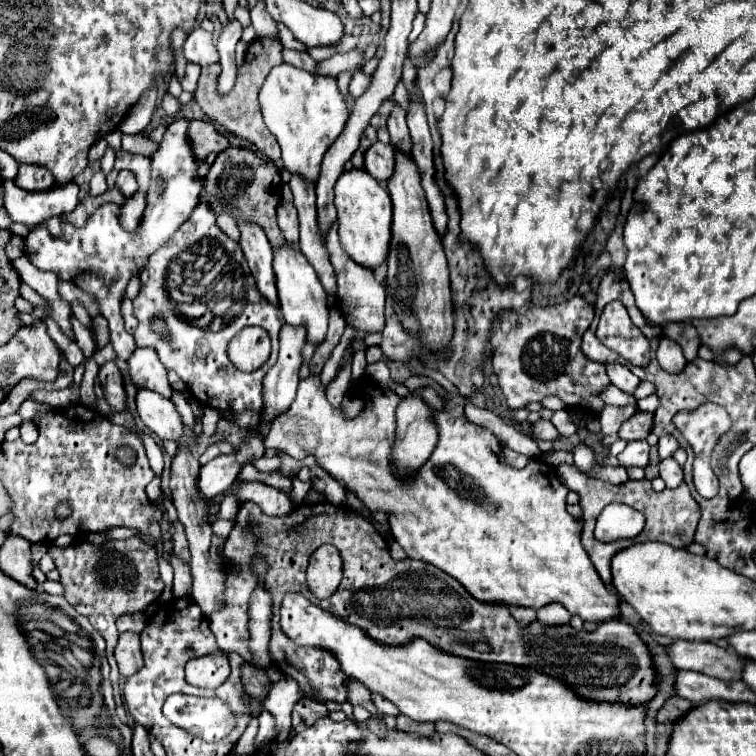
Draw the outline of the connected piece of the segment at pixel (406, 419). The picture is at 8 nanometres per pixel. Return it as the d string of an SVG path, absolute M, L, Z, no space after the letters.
M404 397L396 409L396 445L392 451L392 461L398 475L408 475L416 471L438 443L438 431L432 423L428 405L416 397Z

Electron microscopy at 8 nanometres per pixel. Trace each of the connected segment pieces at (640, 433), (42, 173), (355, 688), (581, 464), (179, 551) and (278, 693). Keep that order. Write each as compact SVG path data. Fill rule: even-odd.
M636 411L630 419L626 419L618 431L618 437L624 441L634 441L634 439L646 439L648 433L652 431L652 413L646 411Z
M18 163L18 175L14 179L16 187L26 189L26 191L44 191L56 183L52 173L40 165L28 165L28 163Z
M350 679L350 681L346 681L346 691L348 691L348 701L350 701L352 705L362 705L362 707L366 707L372 715L378 713L378 711L374 709L372 701L370 701L370 691L368 691L368 687L364 687L362 683Z
M578 445L574 451L574 465L580 469L580 471L592 471L598 463L594 459L594 453L588 445Z
M174 523L176 525L176 535L174 535L174 555L178 555L182 561L190 563L190 551L188 551L188 541L184 535L184 527L182 523Z
M282 677L276 683L270 683L270 689L264 697L264 707L276 717L276 735L274 739L282 741L282 739L290 739L294 735L292 725L290 725L290 713L294 703L300 699L300 691L294 679Z

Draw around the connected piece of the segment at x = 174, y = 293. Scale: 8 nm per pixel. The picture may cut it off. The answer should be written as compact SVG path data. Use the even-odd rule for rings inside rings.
M200 201L196 209L192 211L190 219L178 227L176 235L160 247L148 259L148 267L140 273L140 291L134 297L134 317L138 319L138 327L134 331L134 339L138 347L152 347L158 351L160 361L164 363L166 369L172 369L178 373L178 377L186 383L190 393L204 405L220 411L260 411L260 387L262 387L262 377L266 371L276 363L278 357L278 331L284 323L284 315L278 305L270 303L264 299L256 287L256 281L252 279L252 273L248 271L248 263L244 259L244 253L240 251L240 245L230 239L218 225L214 211L206 201ZM156 319L164 319L166 335L156 335L152 331L152 323ZM248 325L260 325L268 331L272 339L272 355L270 359L256 371L244 373L240 371L232 361L228 361L228 343L230 339L242 331Z

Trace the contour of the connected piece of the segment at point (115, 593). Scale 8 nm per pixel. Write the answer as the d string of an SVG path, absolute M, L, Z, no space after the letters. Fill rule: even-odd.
M138 537L124 541L96 543L72 543L68 547L50 547L48 553L56 561L60 571L60 583L64 585L64 597L76 607L80 615L86 615L94 629L106 639L106 653L110 665L110 680L113 686L116 714L124 723L129 724L129 715L124 704L121 690L121 677L114 657L116 647L116 619L126 613L146 611L154 601L160 599L164 583L158 573L158 555L152 545Z

